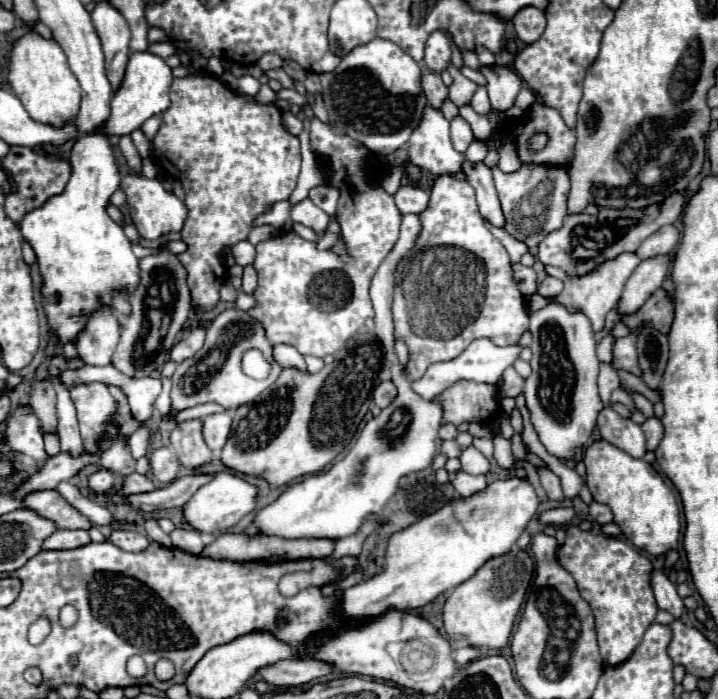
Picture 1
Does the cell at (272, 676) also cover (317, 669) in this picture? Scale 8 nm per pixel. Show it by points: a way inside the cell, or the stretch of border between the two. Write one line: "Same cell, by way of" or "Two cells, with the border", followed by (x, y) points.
Same cell, by way of (292, 678)

